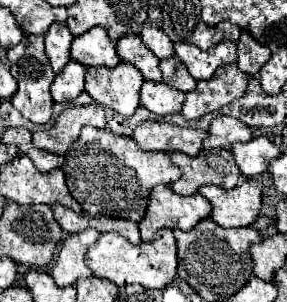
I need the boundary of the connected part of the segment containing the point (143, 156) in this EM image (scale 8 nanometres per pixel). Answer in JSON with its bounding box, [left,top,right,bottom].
[62,126,182,222]

